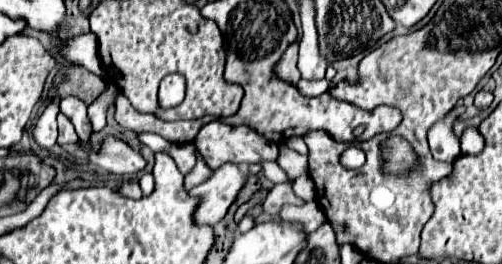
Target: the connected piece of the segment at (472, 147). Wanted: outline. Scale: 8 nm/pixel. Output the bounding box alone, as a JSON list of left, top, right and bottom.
[460,127,484,155]

